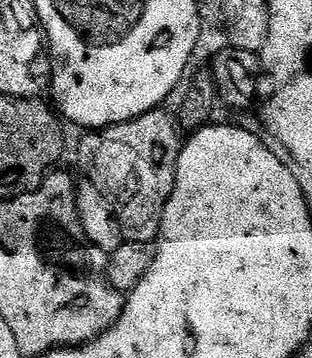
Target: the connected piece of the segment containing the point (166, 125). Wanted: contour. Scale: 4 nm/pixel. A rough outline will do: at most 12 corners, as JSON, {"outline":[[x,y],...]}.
{"outline":[[164,111],[89,132],[80,165],[125,242],[157,240],[176,181]]}

